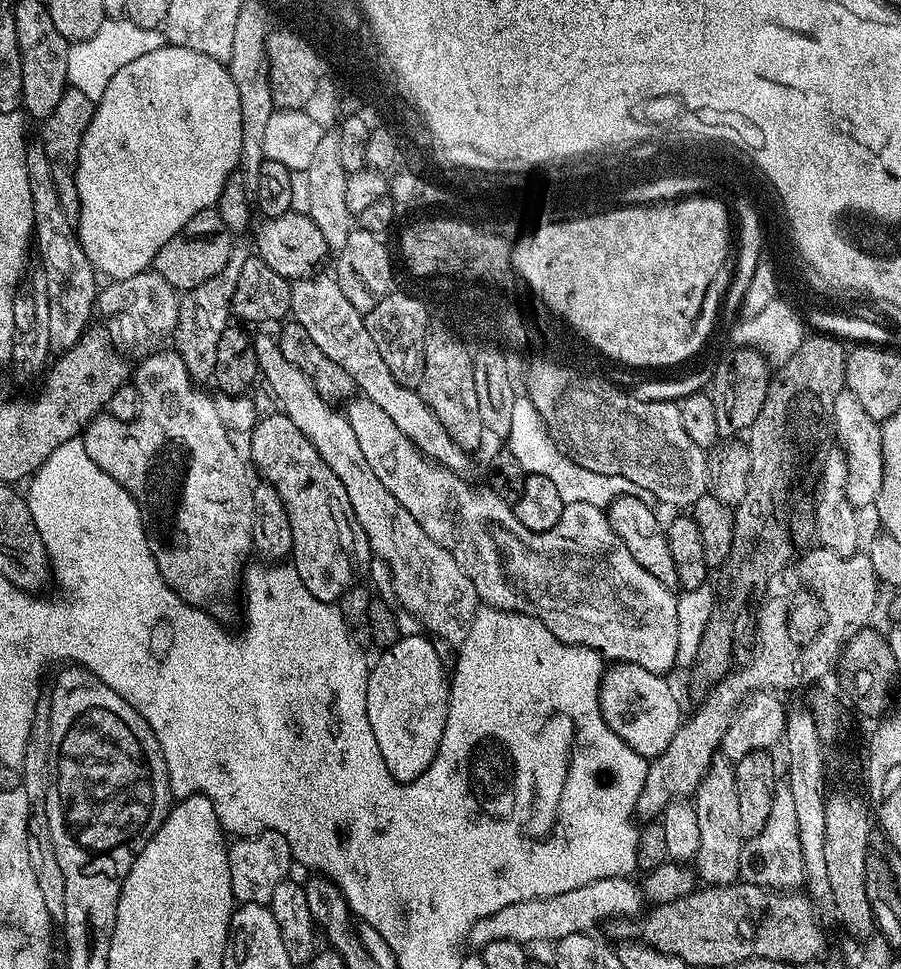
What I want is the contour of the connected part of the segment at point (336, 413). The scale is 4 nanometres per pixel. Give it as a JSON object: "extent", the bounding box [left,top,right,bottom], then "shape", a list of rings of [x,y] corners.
{"extent":[256,336,478,646],"shape":[[[256,336],[256,361],[260,367],[262,380],[268,383],[270,391],[276,395],[279,411],[310,438],[314,450],[322,454],[322,462],[338,474],[342,486],[346,486],[346,498],[350,498],[350,506],[362,526],[368,539],[369,549],[379,559],[388,563],[392,571],[392,589],[396,595],[395,603],[403,611],[414,614],[418,618],[421,629],[431,634],[437,641],[445,640],[452,646],[458,646],[470,634],[470,626],[476,617],[478,597],[470,578],[454,562],[454,558],[414,518],[410,518],[410,510],[382,486],[381,480],[374,474],[374,469],[366,462],[358,438],[354,438],[354,430],[350,430],[348,417],[339,407],[333,406],[314,390],[314,382],[282,355],[279,343],[268,336]]]}

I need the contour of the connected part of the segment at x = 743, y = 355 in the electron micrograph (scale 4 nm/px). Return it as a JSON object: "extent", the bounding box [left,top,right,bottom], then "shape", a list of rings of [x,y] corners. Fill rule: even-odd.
{"extent":[710,346,770,438],"shape":[[[739,346],[731,350],[733,352],[726,353],[720,361],[715,362],[710,383],[710,395],[714,402],[714,414],[721,438],[739,437],[736,436],[739,432],[747,433],[756,424],[758,410],[762,410],[762,402],[766,402],[770,379],[770,364],[764,353],[756,351],[755,348]]]}

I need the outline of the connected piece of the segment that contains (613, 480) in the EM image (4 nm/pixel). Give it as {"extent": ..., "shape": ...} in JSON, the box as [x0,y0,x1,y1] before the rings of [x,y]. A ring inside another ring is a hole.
{"extent":[506,395,638,509],"shape":[[[517,395],[514,402],[506,448],[514,454],[514,458],[518,458],[518,462],[522,462],[525,474],[530,476],[542,474],[542,478],[550,478],[550,482],[554,482],[554,487],[558,489],[558,494],[562,494],[564,505],[586,502],[590,506],[607,509],[608,505],[614,503],[620,496],[637,495],[638,489],[634,482],[614,474],[594,474],[594,470],[586,470],[578,466],[569,456],[564,455],[558,445],[552,441],[548,427],[544,425],[538,410],[534,410],[534,406],[528,401],[527,395]]]}

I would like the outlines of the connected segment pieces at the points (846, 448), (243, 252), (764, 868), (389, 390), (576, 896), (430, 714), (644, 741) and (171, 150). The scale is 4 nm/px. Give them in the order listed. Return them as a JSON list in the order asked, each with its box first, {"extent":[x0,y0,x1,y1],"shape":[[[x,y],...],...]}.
[{"extent":[830,386,884,509],"shape":[[[847,386],[836,393],[830,424],[834,429],[834,436],[836,432],[837,438],[840,439],[839,447],[848,464],[846,494],[856,509],[871,509],[882,490],[884,463],[882,462],[881,425],[874,418],[870,418],[870,414],[866,414],[862,402],[858,402],[858,397]]]},{"extent":[174,242,250,382],"shape":[[[240,242],[233,243],[230,262],[214,274],[214,278],[206,278],[202,286],[194,286],[180,296],[180,314],[174,333],[174,349],[186,362],[192,379],[197,382],[211,381],[216,375],[218,362],[218,338],[230,327],[230,309],[234,298],[234,286],[238,286],[238,274],[242,274],[242,266],[246,266],[250,248]]]},{"extent":[740,784,805,890],"shape":[[[786,784],[777,785],[773,805],[770,806],[766,824],[754,838],[745,841],[740,859],[740,877],[745,884],[757,884],[763,888],[796,890],[805,883],[801,843],[798,837],[798,814],[795,813],[794,796]]]},{"extent":[291,275,469,473],"shape":[[[313,275],[311,278],[297,280],[292,284],[292,310],[291,319],[314,338],[318,350],[326,354],[326,358],[338,362],[350,378],[354,378],[357,389],[362,393],[363,399],[374,402],[381,408],[398,430],[414,442],[414,446],[422,455],[428,457],[434,464],[441,464],[452,472],[467,473],[469,453],[438,422],[438,418],[426,406],[416,388],[402,386],[390,374],[390,366],[382,362],[382,354],[378,354],[378,346],[374,346],[374,338],[370,338],[370,330],[366,330],[363,315],[342,294],[338,282],[331,275]]]},{"extent":[467,876,645,950],"shape":[[[626,876],[602,878],[598,882],[578,886],[578,890],[566,890],[566,894],[530,898],[526,902],[514,902],[514,906],[502,906],[502,910],[482,918],[472,927],[467,943],[476,947],[473,949],[483,950],[490,942],[499,940],[518,942],[525,946],[540,944],[543,940],[555,942],[570,938],[570,934],[591,933],[595,924],[603,925],[621,918],[639,917],[645,908],[645,896],[641,892],[641,885],[635,879]]]},{"extent":[367,635,451,784],"shape":[[[425,635],[403,636],[385,649],[378,662],[369,669],[367,680],[367,717],[374,731],[378,748],[392,777],[401,784],[417,780],[431,766],[433,758],[440,749],[442,734],[445,732],[446,718],[449,714],[449,694],[451,683],[448,672],[435,648],[437,645]]]},{"extent":[600,662,682,758],"shape":[[[623,662],[613,663],[600,680],[602,718],[626,746],[645,758],[661,756],[682,723],[680,704],[666,681],[642,666]]]},{"extent":[75,43,242,281],"shape":[[[165,43],[158,50],[150,50],[150,54],[142,54],[142,58],[134,58],[134,62],[126,62],[114,78],[106,86],[106,94],[96,104],[96,113],[92,116],[90,126],[86,126],[86,134],[82,138],[82,146],[78,150],[78,166],[76,181],[78,182],[78,202],[80,216],[75,220],[76,239],[80,241],[86,258],[90,258],[92,267],[101,277],[109,281],[122,278],[134,278],[134,274],[146,272],[152,268],[154,258],[170,238],[174,238],[194,218],[194,214],[202,214],[202,210],[215,208],[222,194],[222,186],[237,171],[242,154],[242,105],[238,102],[238,86],[226,67],[206,54],[198,54],[198,50],[186,50],[182,46]]]}]

